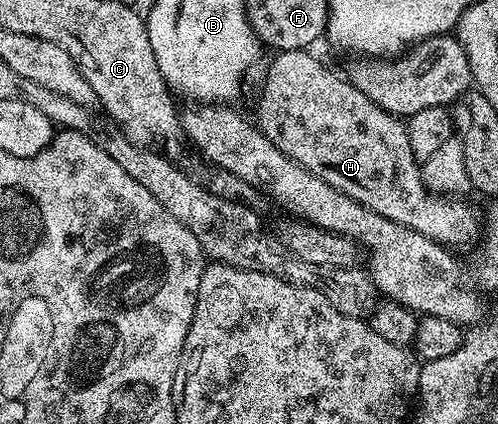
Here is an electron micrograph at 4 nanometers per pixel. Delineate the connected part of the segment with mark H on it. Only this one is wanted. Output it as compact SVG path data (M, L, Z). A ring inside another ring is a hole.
M309 49L283 50L275 53L274 59L267 64L262 91L258 94L258 107L253 114L258 131L297 166L312 172L312 176L324 180L324 184L332 184L336 192L344 192L344 196L396 224L420 232L447 248L470 246L477 238L479 241L479 211L477 214L461 197L427 191L420 161L409 143L407 123L372 104L372 100L368 100L368 96L364 96L349 77L333 74L316 55L310 53L314 52Z

